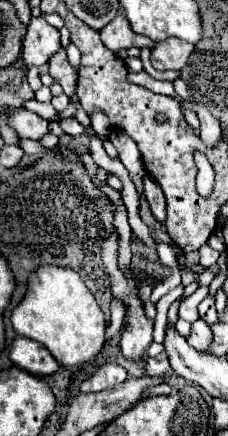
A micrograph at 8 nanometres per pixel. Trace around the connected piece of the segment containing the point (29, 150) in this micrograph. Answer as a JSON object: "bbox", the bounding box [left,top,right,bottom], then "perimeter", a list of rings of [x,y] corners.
{"bbox":[21,139,49,155],"perimeter":[[[21,139],[21,149],[27,153],[27,155],[39,155],[39,153],[47,153],[49,149],[45,149],[41,143],[37,141],[27,141],[27,139]]]}

